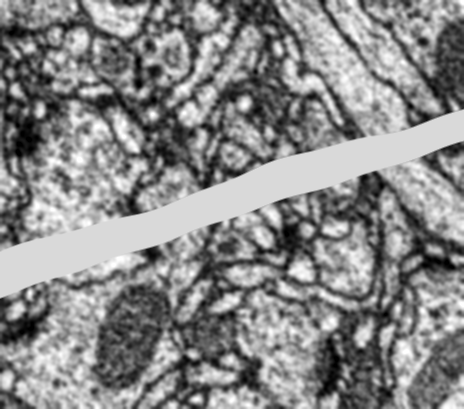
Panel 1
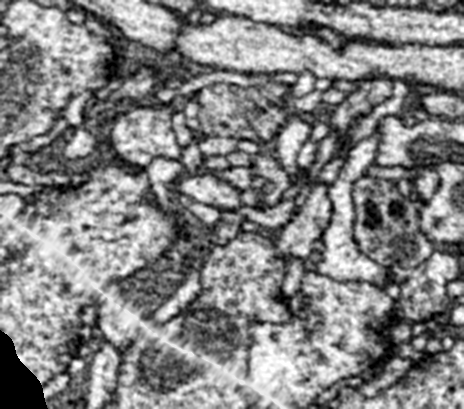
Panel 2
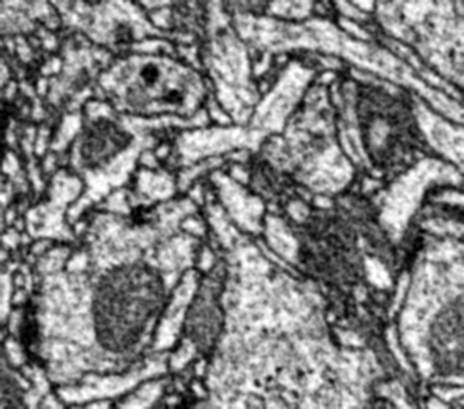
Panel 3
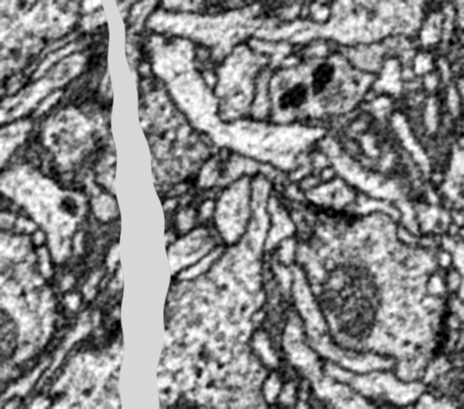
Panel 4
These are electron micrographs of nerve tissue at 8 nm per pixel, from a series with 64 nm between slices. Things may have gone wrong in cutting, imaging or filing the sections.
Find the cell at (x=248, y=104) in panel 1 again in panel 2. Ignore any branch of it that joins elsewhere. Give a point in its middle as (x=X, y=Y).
(x=306, y=159)

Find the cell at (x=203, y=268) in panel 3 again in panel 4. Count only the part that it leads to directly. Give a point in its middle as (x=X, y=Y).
(x=286, y=250)

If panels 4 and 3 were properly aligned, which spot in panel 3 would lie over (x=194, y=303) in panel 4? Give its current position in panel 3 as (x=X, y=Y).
(x=292, y=307)

